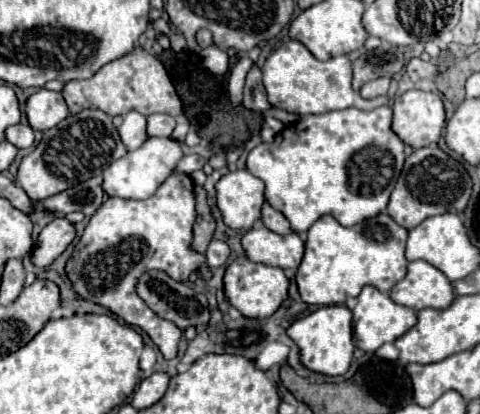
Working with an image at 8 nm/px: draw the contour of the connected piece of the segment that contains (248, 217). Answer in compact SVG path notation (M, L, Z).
M238 169L216 183L216 199L228 227L252 229L262 219L264 183L246 169Z

